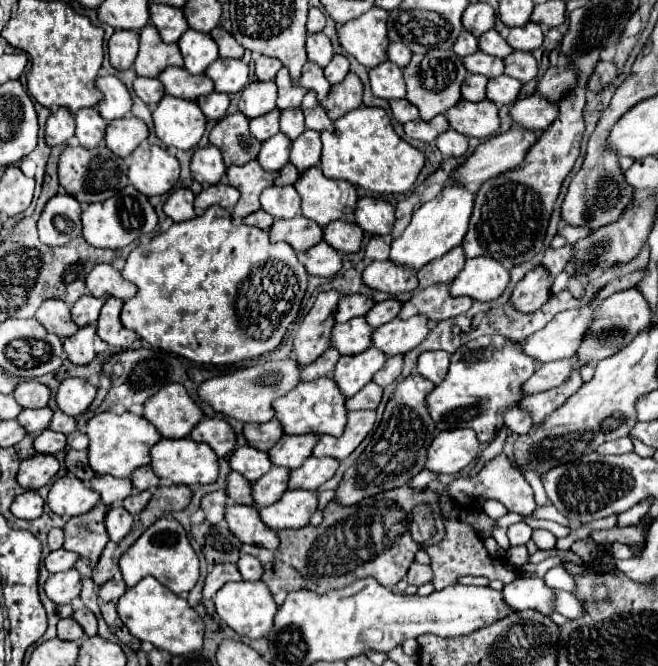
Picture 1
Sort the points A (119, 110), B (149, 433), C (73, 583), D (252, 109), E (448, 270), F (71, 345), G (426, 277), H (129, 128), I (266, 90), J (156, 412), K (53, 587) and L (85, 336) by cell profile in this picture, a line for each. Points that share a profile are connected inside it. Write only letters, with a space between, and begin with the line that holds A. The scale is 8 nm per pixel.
A
B
C K
D I
E G
F L
H
J

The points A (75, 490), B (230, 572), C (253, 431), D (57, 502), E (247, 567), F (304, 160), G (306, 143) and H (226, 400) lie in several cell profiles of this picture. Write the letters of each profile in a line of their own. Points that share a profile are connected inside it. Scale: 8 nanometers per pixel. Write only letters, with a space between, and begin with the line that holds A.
A D
B
C
E
F G
H

